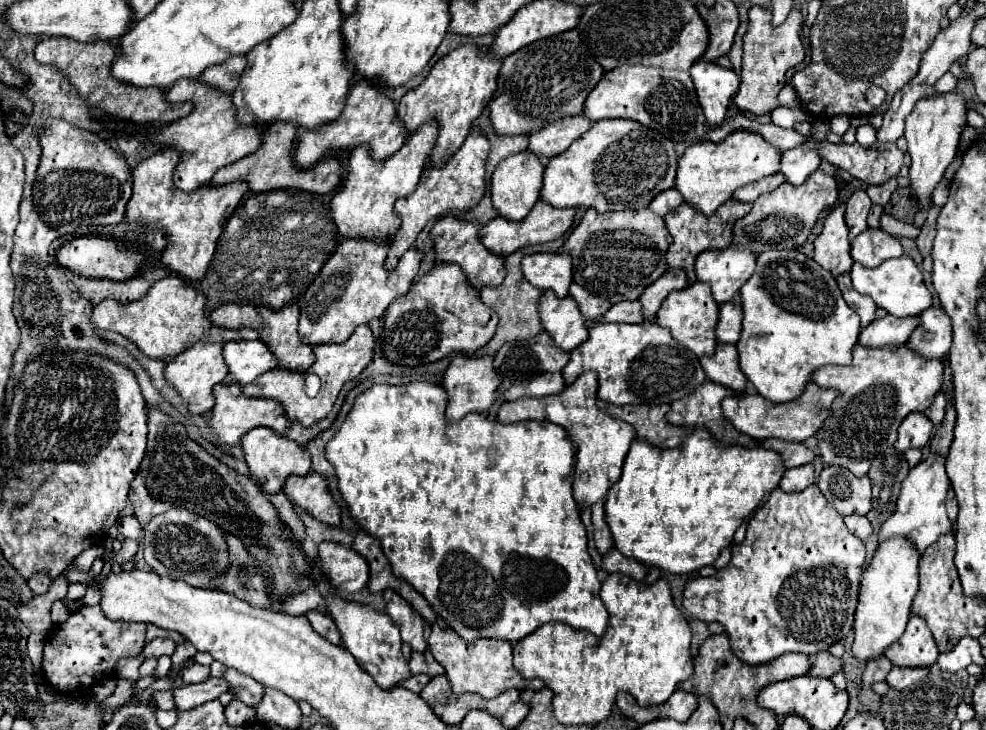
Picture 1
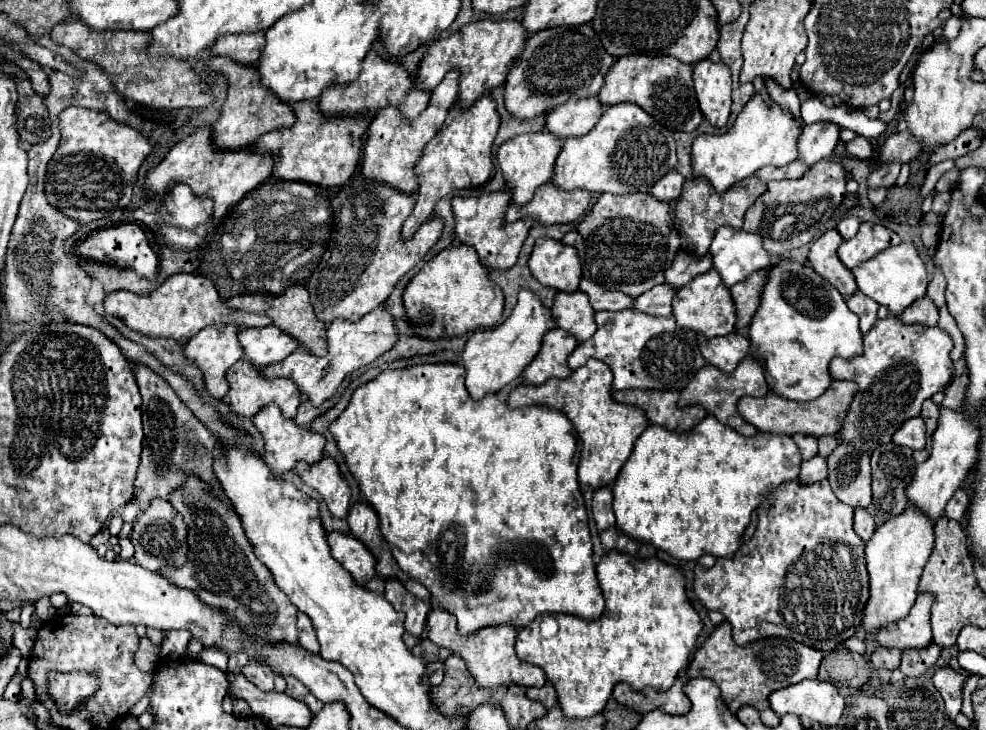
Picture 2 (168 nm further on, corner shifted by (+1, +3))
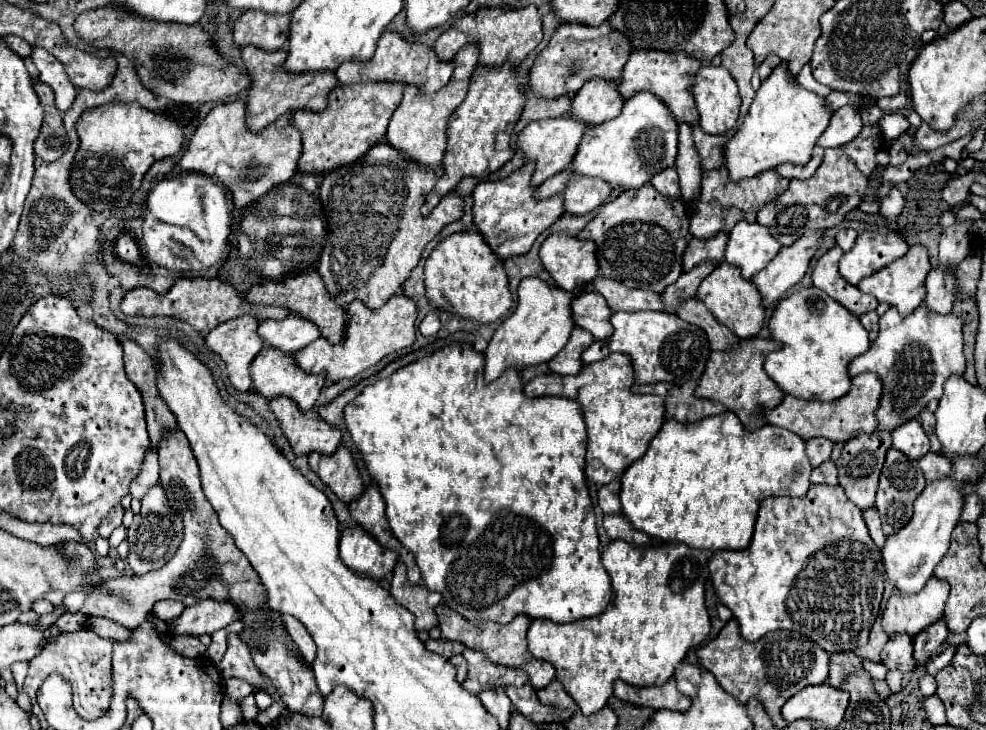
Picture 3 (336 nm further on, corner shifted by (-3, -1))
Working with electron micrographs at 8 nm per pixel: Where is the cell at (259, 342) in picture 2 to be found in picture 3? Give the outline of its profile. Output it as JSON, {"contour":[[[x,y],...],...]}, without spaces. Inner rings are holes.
{"contour":[[[290,312],[290,316],[284,320],[260,322],[258,334],[262,334],[266,346],[280,348],[282,352],[298,352],[320,338],[318,326],[314,326],[306,318],[302,320],[302,316],[298,316],[296,312]]]}

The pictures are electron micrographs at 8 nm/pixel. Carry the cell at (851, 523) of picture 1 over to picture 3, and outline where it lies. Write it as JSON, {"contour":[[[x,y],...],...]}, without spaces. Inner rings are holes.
{"contour":[[[868,508],[868,510],[864,510],[862,514],[864,514],[864,520],[866,520],[866,526],[868,526],[868,530],[870,530],[872,540],[878,544],[878,548],[882,548],[884,542],[886,542],[886,536],[884,536],[884,532],[882,532],[882,522],[880,522],[878,510],[876,510],[876,508]]]}

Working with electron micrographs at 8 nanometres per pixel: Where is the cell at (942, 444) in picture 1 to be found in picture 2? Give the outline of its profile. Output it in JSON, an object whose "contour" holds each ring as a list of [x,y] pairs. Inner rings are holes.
{"contour":[[[958,360],[958,362],[954,362],[952,382],[950,382],[950,384],[946,386],[946,390],[944,390],[942,408],[960,408],[960,404],[962,404],[962,400],[964,400],[966,384],[968,384],[966,364],[964,364],[964,360]]]}

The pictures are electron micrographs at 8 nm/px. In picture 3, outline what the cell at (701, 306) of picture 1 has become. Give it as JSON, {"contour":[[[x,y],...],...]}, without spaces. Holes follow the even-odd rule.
{"contour":[[[722,262],[706,280],[702,280],[696,296],[698,296],[698,300],[702,300],[706,304],[706,308],[716,316],[716,320],[722,322],[724,326],[728,326],[738,338],[756,336],[764,324],[766,310],[764,310],[758,288],[754,286],[752,280],[748,280],[740,274],[738,266],[734,266],[730,262]]]}

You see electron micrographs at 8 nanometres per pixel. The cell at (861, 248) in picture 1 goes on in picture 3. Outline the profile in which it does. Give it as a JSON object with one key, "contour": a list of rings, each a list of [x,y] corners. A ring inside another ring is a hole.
{"contour":[[[864,232],[858,236],[854,248],[842,256],[840,276],[848,284],[856,286],[862,278],[882,270],[884,266],[892,264],[906,252],[908,252],[908,244],[896,232],[890,234]]]}

